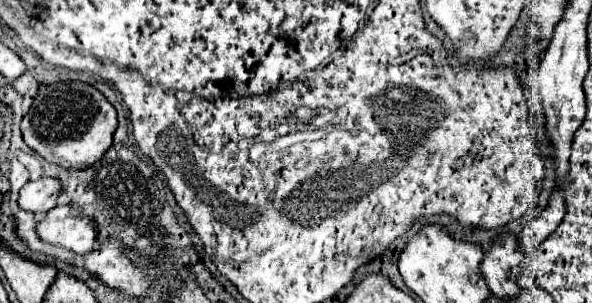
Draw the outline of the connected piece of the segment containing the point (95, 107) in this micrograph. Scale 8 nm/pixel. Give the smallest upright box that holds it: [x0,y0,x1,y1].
[22,81,116,169]

